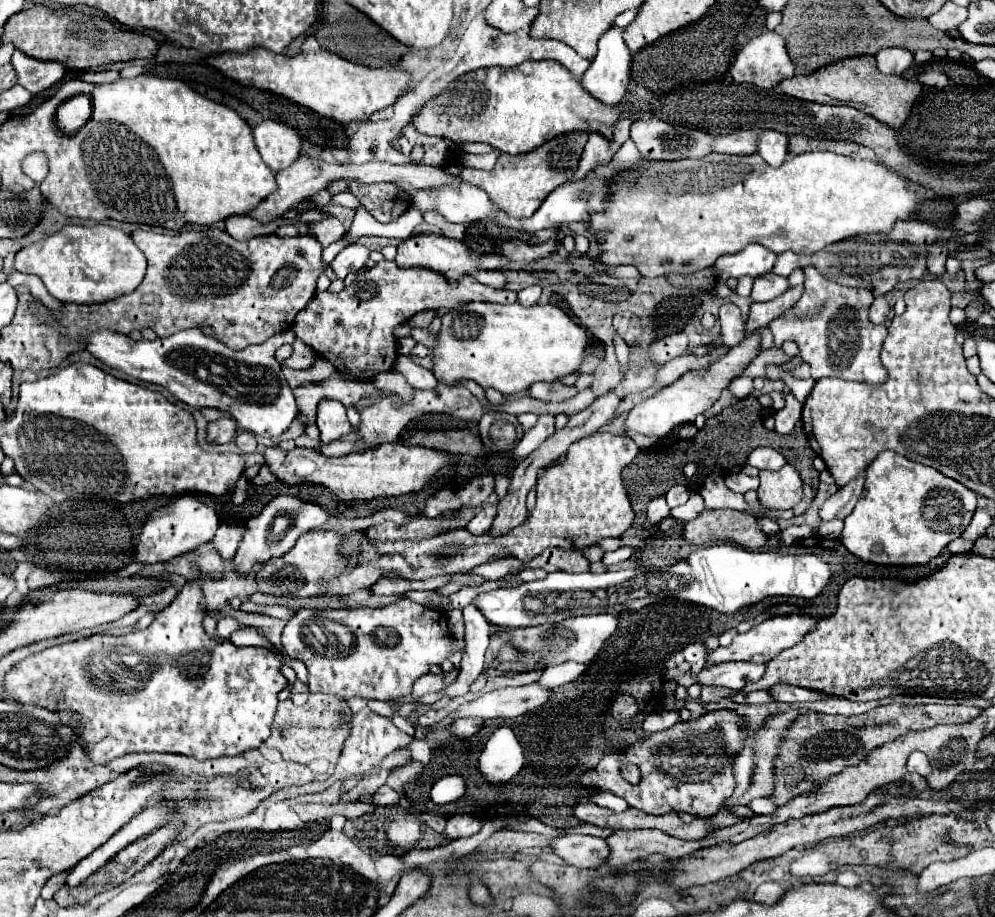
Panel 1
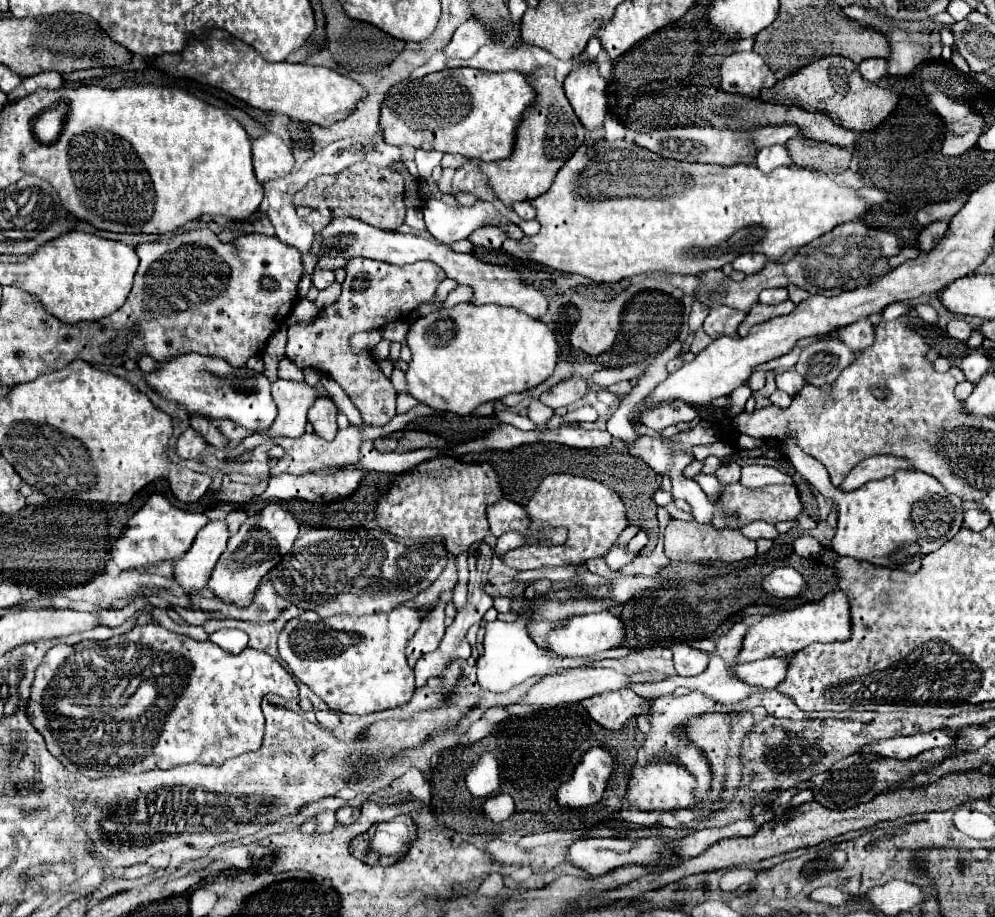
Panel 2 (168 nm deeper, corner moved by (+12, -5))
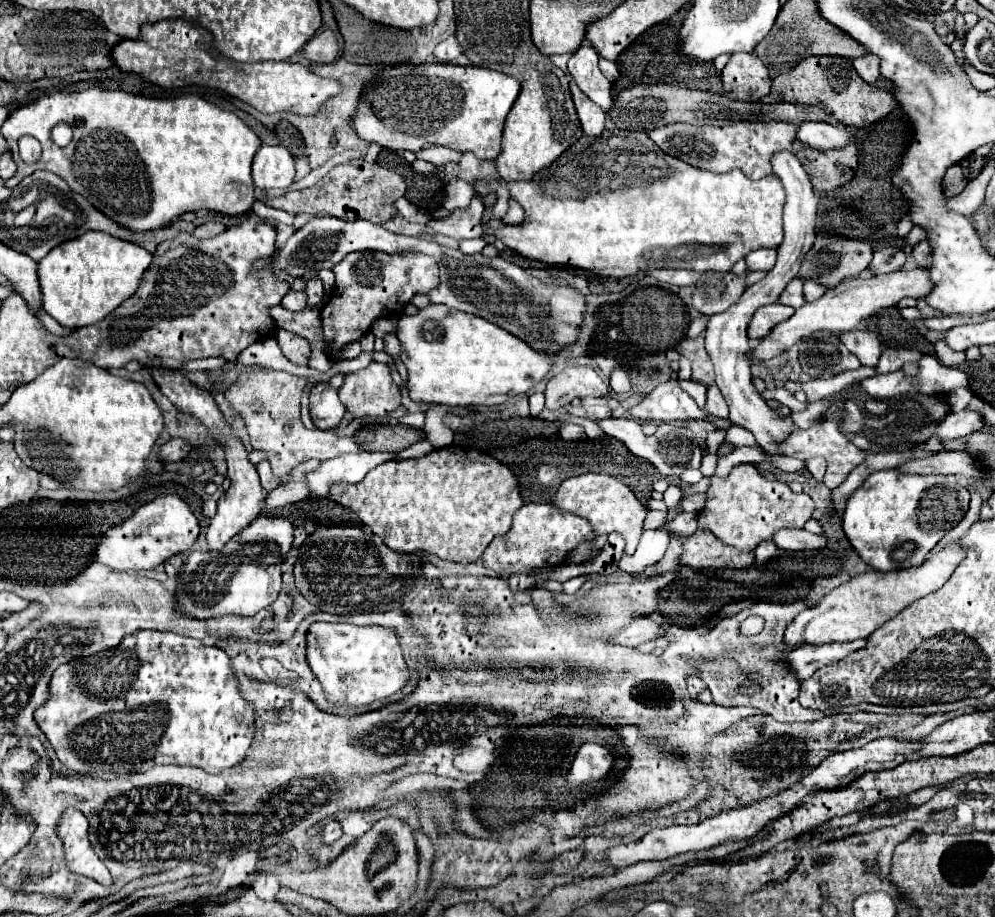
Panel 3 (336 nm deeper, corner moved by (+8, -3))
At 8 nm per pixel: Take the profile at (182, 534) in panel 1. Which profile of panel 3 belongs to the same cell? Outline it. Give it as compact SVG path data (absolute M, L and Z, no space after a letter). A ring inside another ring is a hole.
M173 493L159 495L141 505L121 527L113 527L103 535L95 551L95 561L109 565L115 571L147 571L165 563L173 555L187 553L197 541L199 533L199 521L185 501Z

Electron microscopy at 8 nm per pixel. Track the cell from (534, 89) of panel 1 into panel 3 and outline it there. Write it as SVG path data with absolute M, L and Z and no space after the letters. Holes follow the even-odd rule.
M427 63L417 65L415 71L409 65L387 69L381 77L375 77L363 91L357 113L353 117L353 129L365 141L379 143L387 149L421 151L431 145L443 145L455 151L471 151L481 159L495 159L501 153L503 125L515 99L519 97L519 81L507 73L489 71L485 67L461 67L451 63Z

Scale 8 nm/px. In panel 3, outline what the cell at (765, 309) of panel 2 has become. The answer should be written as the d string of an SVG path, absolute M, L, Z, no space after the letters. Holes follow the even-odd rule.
M771 303L771 305L759 307L749 323L749 339L765 337L773 329L773 325L787 321L793 313L795 313L793 307L781 305L781 303Z

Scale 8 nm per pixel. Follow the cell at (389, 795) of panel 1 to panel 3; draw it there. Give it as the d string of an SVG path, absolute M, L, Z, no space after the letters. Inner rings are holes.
M333 819L333 821L329 821L327 825L325 825L325 829L321 831L321 841L323 843L333 843L333 841L337 841L339 837L343 835L343 829L341 829L341 823L337 821L337 819Z

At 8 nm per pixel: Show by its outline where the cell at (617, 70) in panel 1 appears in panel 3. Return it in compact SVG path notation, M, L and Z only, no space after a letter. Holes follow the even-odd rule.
M571 81L571 95L573 95L573 101L575 101L575 109L577 109L583 131L591 137L599 137L605 129L603 109L597 103L589 101L589 97L585 97L585 93L581 93L581 89L577 87L575 81Z

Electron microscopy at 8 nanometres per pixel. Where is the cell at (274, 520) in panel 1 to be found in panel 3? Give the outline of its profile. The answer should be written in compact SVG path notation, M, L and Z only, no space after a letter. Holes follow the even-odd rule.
M257 517L241 533L237 533L221 551L191 551L185 565L179 571L177 603L183 613L197 619L211 619L221 615L243 615L251 617L263 607L271 605L281 591L281 565L293 545L295 525L287 517Z

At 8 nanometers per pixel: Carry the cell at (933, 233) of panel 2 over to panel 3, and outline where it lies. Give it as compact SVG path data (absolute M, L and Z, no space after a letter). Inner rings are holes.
M927 239L913 247L913 257L915 257L919 267L929 267L931 265L931 245L929 245Z

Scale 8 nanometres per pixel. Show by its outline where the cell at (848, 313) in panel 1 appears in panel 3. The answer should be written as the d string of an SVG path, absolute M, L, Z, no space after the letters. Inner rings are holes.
M815 335L803 339L799 343L799 363L801 369L813 379L829 379L861 365L859 359L837 339L837 335Z

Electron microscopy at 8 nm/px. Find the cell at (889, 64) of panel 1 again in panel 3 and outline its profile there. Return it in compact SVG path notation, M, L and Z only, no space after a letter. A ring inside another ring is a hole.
M863 55L863 57L853 61L853 67L859 73L859 77L865 79L867 83L871 83L871 85L879 77L879 57L877 55Z

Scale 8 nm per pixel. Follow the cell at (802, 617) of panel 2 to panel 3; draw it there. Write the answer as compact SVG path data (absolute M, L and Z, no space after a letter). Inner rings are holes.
M955 541L949 547L945 547L941 553L937 553L935 557L927 559L925 565L921 565L917 569L889 571L889 573L867 571L867 573L855 575L847 583L829 591L819 603L801 611L795 617L795 621L791 621L787 625L783 643L789 647L797 647L803 643L821 645L821 643L835 643L835 641L843 643L843 641L865 639L881 623L885 623L895 613L905 609L905 605L911 605L913 601L943 587L963 557L965 557L965 551L961 549L959 541Z

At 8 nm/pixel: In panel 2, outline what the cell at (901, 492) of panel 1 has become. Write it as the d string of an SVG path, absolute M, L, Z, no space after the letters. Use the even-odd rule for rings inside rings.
M793 441L783 443L781 449L797 473L801 473L821 495L839 505L837 535L833 539L833 551L839 555L915 573L921 567L921 557L955 537L963 525L961 499L949 495L947 489L927 473L897 471L893 477L869 481L855 491L841 491L831 483L824 465L803 453Z

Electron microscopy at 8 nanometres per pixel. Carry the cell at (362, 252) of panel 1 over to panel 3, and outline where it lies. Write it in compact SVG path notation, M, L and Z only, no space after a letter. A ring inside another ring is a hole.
M319 277L309 279L305 291L307 291L307 305L309 305L309 307L317 307L317 305L321 303L321 299L323 299L323 293L325 293L323 281L321 281Z

